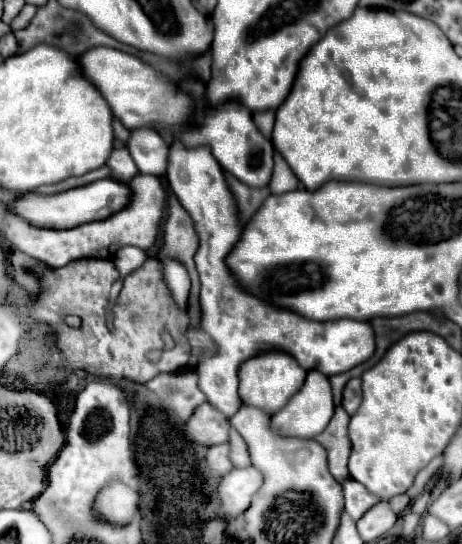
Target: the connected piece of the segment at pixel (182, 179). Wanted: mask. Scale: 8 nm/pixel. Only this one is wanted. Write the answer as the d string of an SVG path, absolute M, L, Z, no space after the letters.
M172 142L168 184L176 194L178 202L194 220L194 228L200 240L196 252L196 268L200 274L200 306L202 306L202 328L218 344L218 352L212 358L198 362L198 386L208 396L208 402L226 414L228 418L240 408L238 396L238 366L266 350L284 350L292 354L306 370L318 370L326 376L334 376L372 358L376 350L374 328L370 322L360 320L328 320L326 324L314 320L302 320L296 312L282 308L274 310L274 304L266 304L256 296L242 290L238 280L230 274L226 256L232 252L242 236L244 224L238 218L236 200L226 184L220 164L214 160L206 146L186 148L182 142Z

